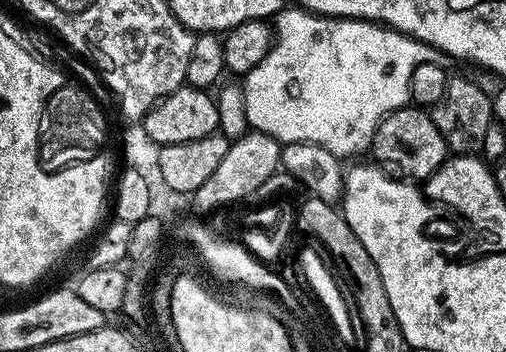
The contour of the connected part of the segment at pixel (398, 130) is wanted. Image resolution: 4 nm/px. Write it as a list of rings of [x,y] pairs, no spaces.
[[[412,103],[402,106],[400,109],[395,109],[392,113],[387,113],[381,119],[380,126],[377,127],[375,135],[372,136],[370,153],[377,157],[375,160],[389,174],[399,175],[401,178],[407,179],[412,183],[428,181],[430,175],[434,175],[434,171],[438,171],[438,167],[442,167],[442,163],[447,161],[450,156],[446,139],[442,139],[442,131],[438,131],[431,112],[427,108],[417,107]]]

